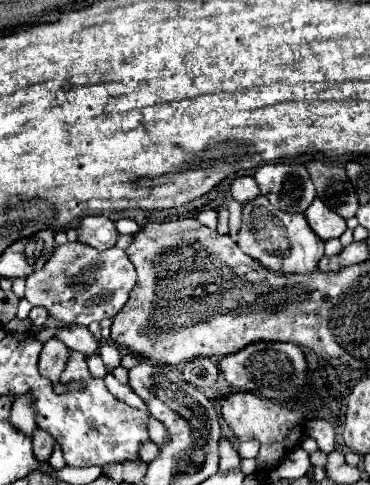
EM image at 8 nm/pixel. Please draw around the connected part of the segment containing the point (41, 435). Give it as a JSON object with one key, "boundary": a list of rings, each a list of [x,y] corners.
{"boundary":[[[36,428],[34,436],[32,436],[32,444],[34,444],[34,458],[38,462],[48,462],[52,450],[54,450],[54,438],[46,436],[46,432],[42,432],[40,428]]]}

